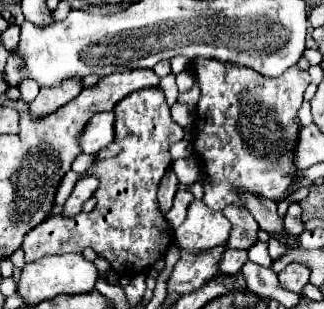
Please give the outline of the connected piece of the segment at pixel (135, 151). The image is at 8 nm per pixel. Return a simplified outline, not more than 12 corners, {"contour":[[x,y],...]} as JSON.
{"contour":[[159,87],[115,105],[83,173],[97,207],[23,239],[27,263],[91,247],[133,279],[167,255],[157,185],[183,139]]}

